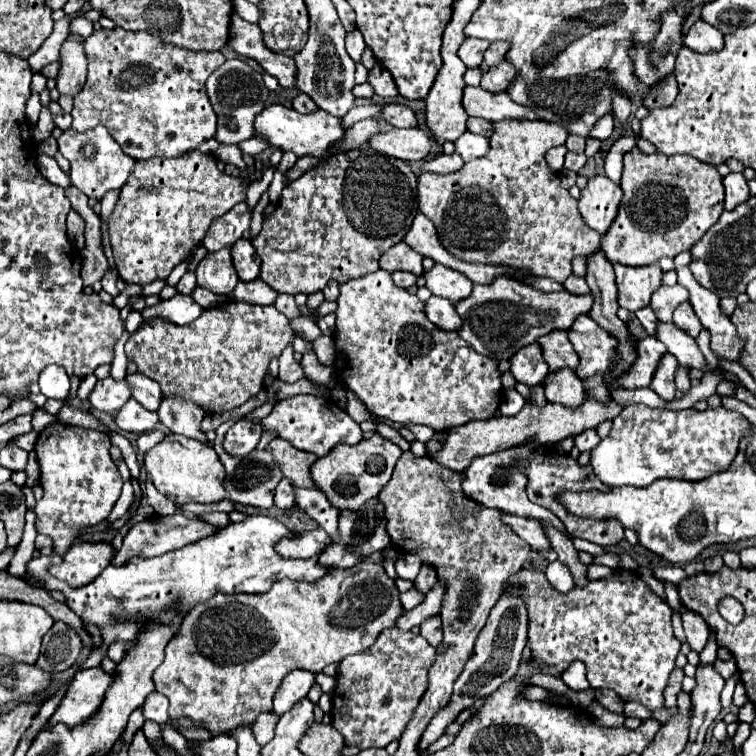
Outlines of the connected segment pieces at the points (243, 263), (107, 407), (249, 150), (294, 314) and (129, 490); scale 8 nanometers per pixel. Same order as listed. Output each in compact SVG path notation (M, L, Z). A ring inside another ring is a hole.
M239 240L239 244L233 244L231 256L239 280L249 282L259 278L259 256L255 256L255 248L249 240Z
M103 378L93 388L89 402L97 410L105 412L117 412L127 400L131 398L131 386L127 380L115 380L115 378Z
M253 136L253 138L245 140L243 144L239 144L239 148L241 148L243 154L253 154L253 156L257 156L259 152L263 152L263 150L267 148L267 140L259 140L257 136Z
M279 294L279 296L277 296L277 300L275 300L275 308L277 308L279 312L283 312L289 320L293 320L293 318L299 318L299 316L301 316L299 306L295 304L293 296L289 296L289 294Z
M125 482L125 484L123 484L123 494L119 496L119 500L117 500L117 504L113 506L111 514L107 516L107 522L115 522L115 520L119 520L123 514L127 514L131 502L133 502L133 486L131 486L131 482Z

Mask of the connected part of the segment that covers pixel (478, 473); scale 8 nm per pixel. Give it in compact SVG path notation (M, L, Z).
M525 444L525 446L517 446L517 448L509 448L491 456L479 456L471 462L469 468L463 470L465 480L463 480L463 492L467 492L467 496L471 496L471 500L475 500L477 504L483 504L485 508L499 508L507 514L515 514L515 516L525 516L525 518L533 518L533 520L545 520L551 522L555 528L559 528L561 532L565 532L565 526L561 524L561 520L549 512L547 508L541 508L537 504L533 504L527 498L525 492L525 484L527 484L527 476L515 468L515 460L513 456L529 456L531 452L535 452L539 446L537 444Z

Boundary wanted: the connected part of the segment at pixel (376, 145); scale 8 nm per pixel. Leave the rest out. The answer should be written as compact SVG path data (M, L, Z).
M391 128L389 132L375 134L369 146L385 156L411 162L427 158L427 154L431 152L431 138L421 128Z

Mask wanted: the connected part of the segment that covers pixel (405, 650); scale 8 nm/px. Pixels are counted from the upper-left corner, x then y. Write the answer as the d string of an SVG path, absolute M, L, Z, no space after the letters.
M389 628L387 632L381 632L371 648L355 656L343 658L337 672L337 686L333 690L339 694L333 696L331 726L343 734L345 746L357 746L359 750L385 748L389 742L399 740L423 692L427 690L427 668L431 668L433 662L435 662L435 648L421 634L399 632L399 628Z

